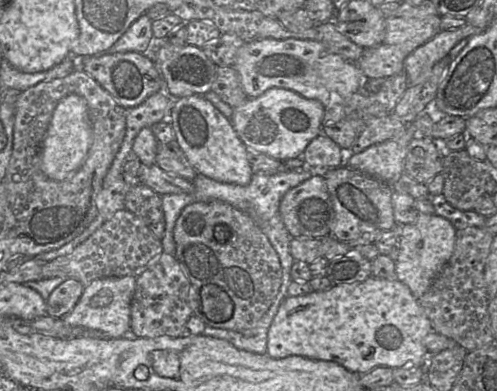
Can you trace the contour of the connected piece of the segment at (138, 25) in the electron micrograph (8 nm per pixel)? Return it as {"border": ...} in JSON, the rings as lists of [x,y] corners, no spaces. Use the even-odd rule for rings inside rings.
{"border":[[[146,13],[134,21],[118,41],[103,53],[137,52],[149,57],[155,63],[156,46],[154,44],[152,19]]]}

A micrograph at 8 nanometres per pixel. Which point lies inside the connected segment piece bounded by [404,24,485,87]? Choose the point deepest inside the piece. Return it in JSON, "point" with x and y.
{"point":[417,65]}

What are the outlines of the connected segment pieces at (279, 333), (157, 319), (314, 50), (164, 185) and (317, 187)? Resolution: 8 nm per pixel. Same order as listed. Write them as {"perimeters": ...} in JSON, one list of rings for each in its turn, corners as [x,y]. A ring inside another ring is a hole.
{"perimeters":[[[[370,276],[361,282],[334,285],[325,291],[285,298],[269,328],[266,354],[275,359],[303,356],[333,361],[358,374],[376,367],[421,367],[427,358],[433,356],[423,345],[425,336],[431,332],[434,331],[430,320],[407,285],[397,279]]],[[[162,252],[137,277],[131,302],[131,335],[138,338],[182,337],[188,319],[193,315],[189,302],[190,287],[189,279],[183,272],[176,257]]],[[[265,38],[245,42],[236,53],[233,67],[249,98],[256,98],[268,89],[278,87],[307,99],[319,100],[324,108],[344,102],[358,91],[364,80],[356,63],[330,53],[322,43],[310,39]]],[[[142,163],[139,169],[139,180],[159,195],[192,194],[194,192],[193,181],[171,175],[157,164],[145,165]]],[[[313,176],[288,190],[281,199],[279,210],[292,238],[315,239],[331,233],[334,210],[326,181],[322,176]]]]}

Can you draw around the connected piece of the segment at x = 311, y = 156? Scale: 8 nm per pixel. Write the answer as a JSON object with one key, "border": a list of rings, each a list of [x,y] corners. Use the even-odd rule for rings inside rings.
{"border":[[[322,132],[314,138],[302,154],[302,160],[308,167],[348,166],[347,154],[333,140]]]}

